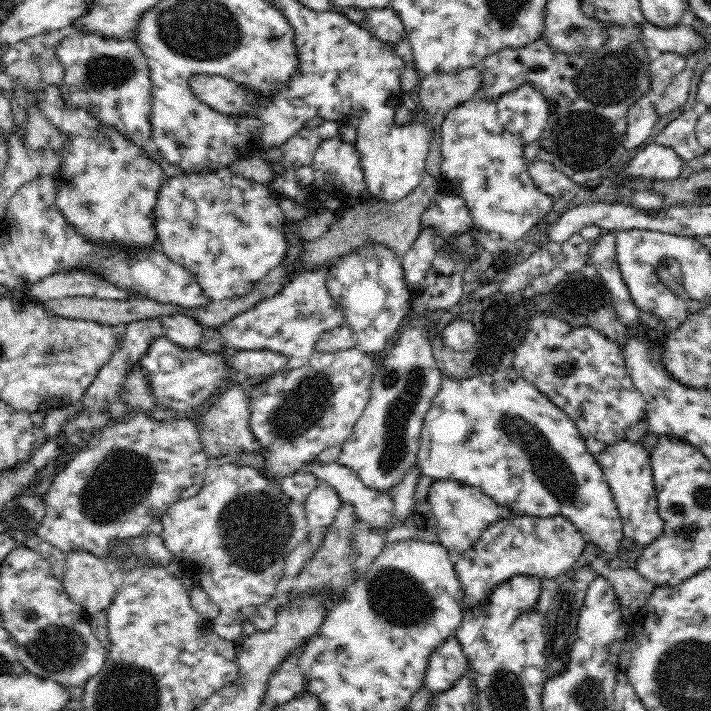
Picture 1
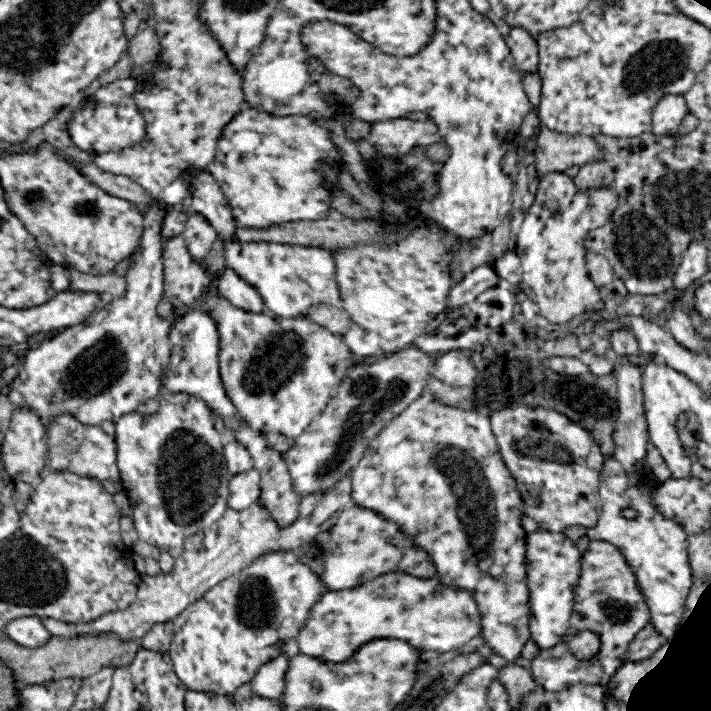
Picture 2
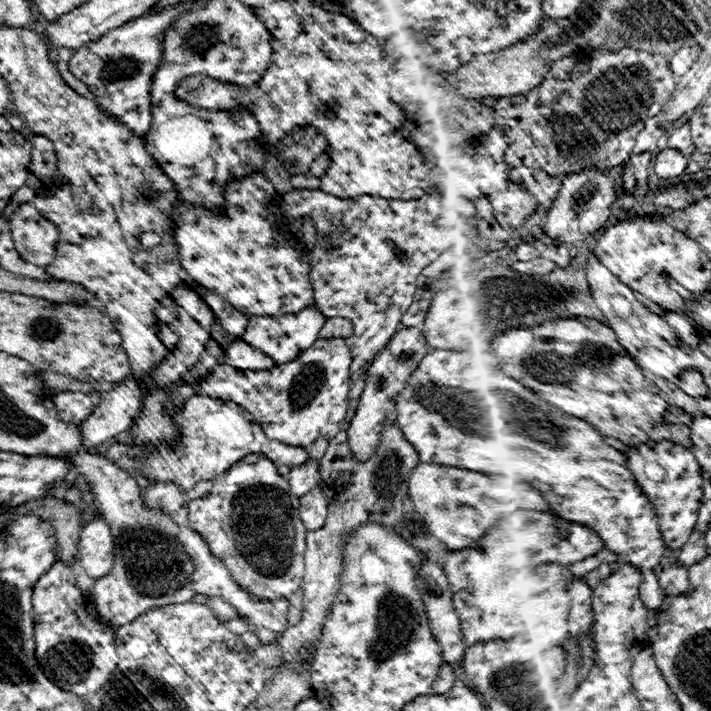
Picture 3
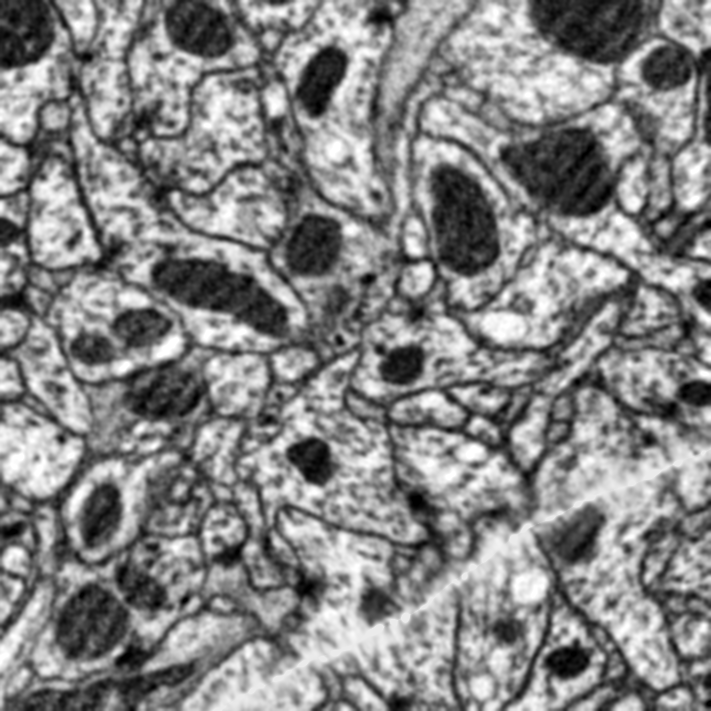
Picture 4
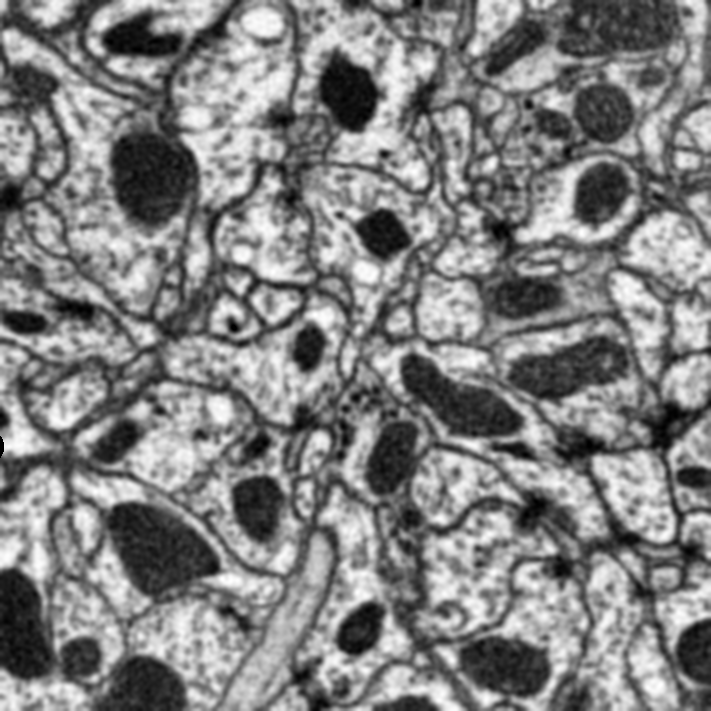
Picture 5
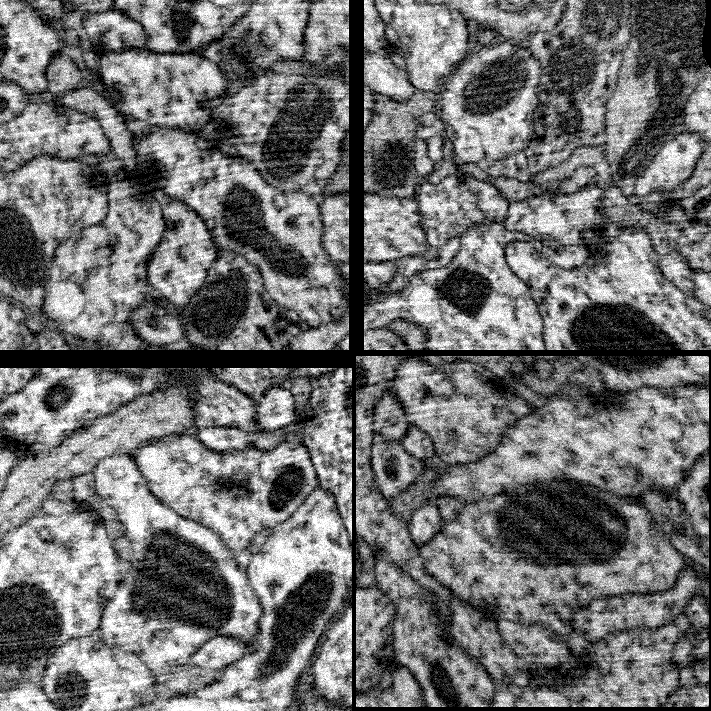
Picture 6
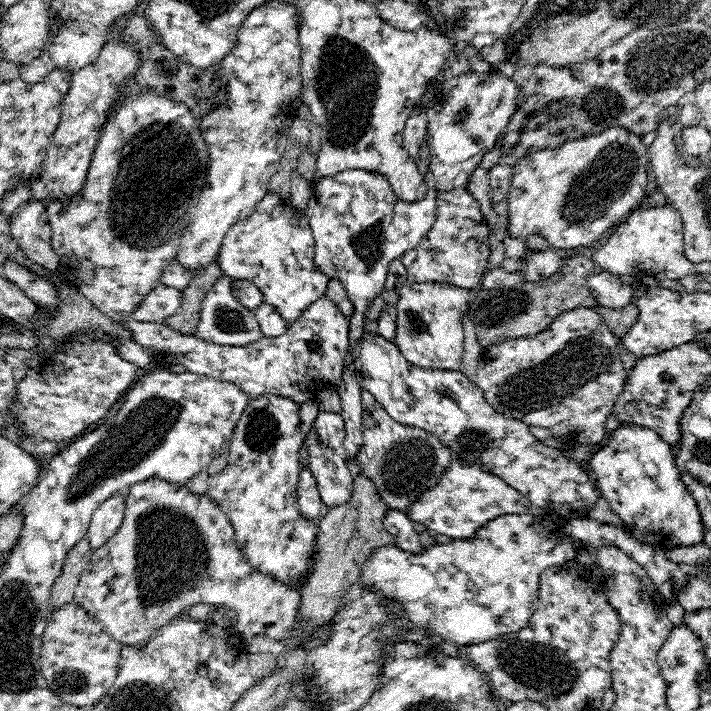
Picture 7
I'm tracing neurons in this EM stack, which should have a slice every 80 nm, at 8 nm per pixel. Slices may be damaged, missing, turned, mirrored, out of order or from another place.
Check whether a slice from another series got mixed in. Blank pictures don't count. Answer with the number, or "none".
none

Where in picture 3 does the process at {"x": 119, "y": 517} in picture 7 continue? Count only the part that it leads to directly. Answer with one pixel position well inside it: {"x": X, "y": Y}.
{"x": 95, "y": 550}

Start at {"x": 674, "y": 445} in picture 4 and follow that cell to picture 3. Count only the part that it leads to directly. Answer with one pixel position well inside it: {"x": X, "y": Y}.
{"x": 3, "y": 251}

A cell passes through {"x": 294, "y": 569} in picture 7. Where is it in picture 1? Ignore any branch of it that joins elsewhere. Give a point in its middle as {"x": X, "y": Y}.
{"x": 233, "y": 533}

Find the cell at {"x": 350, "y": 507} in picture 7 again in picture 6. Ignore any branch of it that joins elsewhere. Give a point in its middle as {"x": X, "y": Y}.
{"x": 168, "y": 411}

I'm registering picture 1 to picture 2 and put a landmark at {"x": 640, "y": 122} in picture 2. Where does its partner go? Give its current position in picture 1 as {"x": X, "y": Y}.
{"x": 534, "y": 26}

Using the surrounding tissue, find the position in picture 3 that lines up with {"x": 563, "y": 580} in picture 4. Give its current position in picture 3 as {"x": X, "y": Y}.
{"x": 144, "y": 143}

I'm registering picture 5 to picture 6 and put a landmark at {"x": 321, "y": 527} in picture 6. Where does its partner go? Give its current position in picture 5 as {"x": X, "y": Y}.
{"x": 203, "y": 417}

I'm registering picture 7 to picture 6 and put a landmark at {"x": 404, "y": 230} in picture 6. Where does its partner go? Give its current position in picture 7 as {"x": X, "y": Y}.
{"x": 425, "y": 307}

